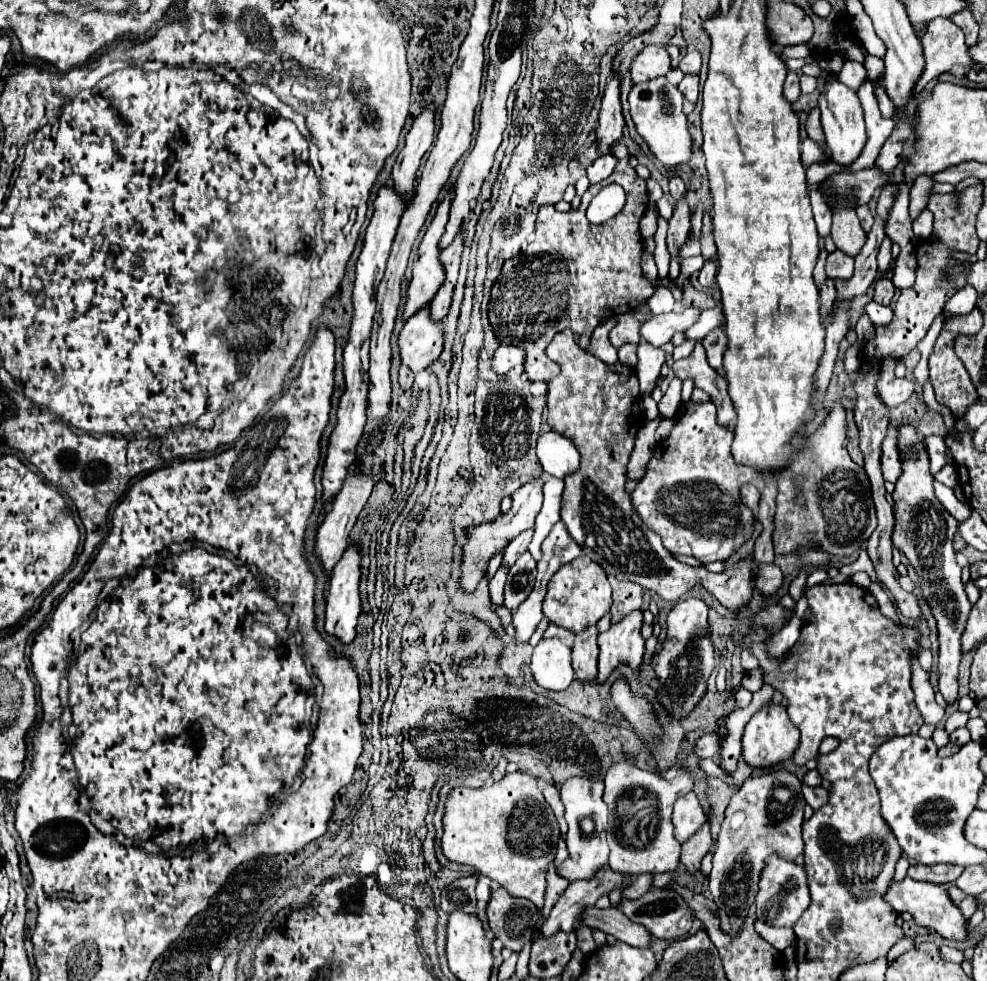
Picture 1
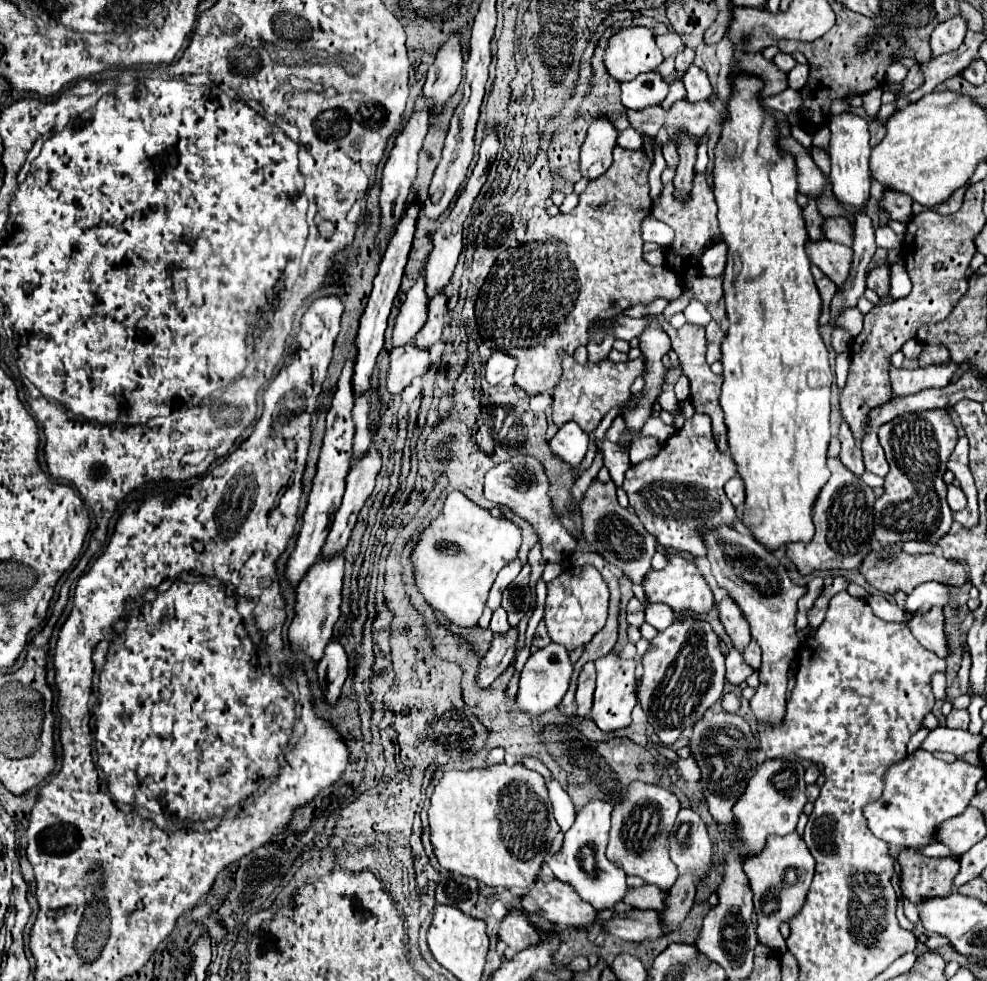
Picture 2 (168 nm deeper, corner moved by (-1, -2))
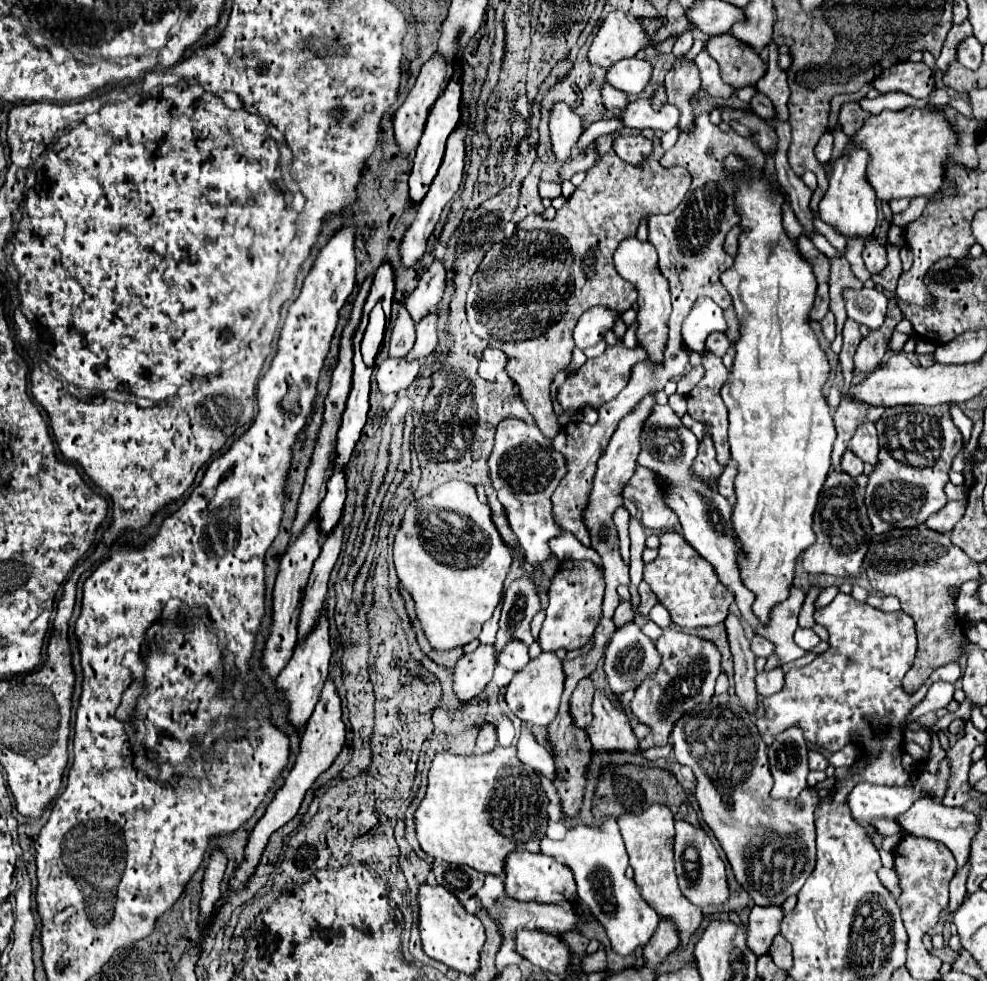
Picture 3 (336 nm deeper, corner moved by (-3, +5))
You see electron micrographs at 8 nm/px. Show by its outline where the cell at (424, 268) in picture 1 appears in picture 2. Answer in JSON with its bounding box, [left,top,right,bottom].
[392,276,428,346]

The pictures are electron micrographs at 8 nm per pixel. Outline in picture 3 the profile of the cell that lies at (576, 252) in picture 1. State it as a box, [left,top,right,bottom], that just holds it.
[466,127,690,437]

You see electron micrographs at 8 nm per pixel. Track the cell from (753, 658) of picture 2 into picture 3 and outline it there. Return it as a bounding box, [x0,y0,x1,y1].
[750,635,772,657]

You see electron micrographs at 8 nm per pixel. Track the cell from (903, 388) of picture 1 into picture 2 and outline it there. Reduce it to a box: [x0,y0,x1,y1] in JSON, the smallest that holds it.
[890,362,958,396]

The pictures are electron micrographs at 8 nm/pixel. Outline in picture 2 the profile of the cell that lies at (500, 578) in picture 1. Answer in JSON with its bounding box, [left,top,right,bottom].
[490,608,510,636]

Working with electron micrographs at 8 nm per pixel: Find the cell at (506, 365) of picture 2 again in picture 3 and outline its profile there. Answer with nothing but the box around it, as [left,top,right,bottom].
[478,347,508,381]

